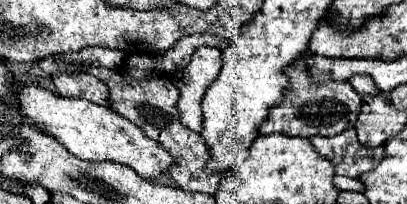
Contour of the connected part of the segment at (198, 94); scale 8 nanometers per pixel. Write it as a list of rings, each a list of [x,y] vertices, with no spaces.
[[[200,47],[194,51],[188,67],[172,75],[174,85],[180,89],[178,109],[180,109],[180,119],[184,127],[194,129],[194,131],[202,129],[200,101],[206,87],[218,77],[220,67],[222,67],[220,49]]]

